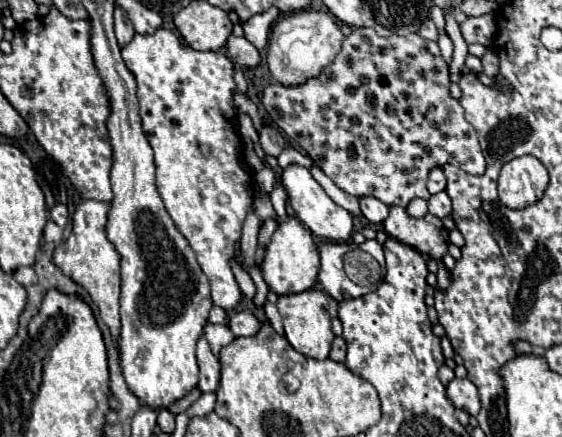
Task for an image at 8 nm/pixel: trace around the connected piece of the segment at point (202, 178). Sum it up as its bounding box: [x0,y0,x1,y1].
[121,28,251,310]

